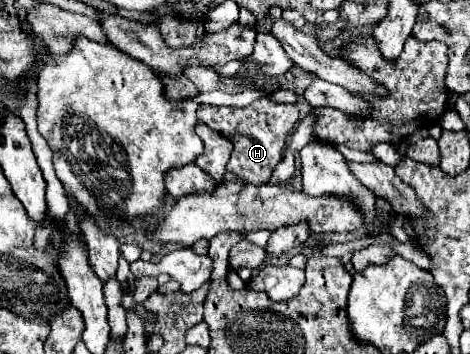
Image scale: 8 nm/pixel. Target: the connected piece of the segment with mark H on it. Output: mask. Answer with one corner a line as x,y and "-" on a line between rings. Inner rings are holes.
271,95
256,99
246,107
217,107
217,105
199,105
197,119
209,125
213,131
229,137
235,145
227,171
237,175
245,183
263,185
269,181
273,169
283,159
283,147
289,131
299,121
299,109
293,103
277,103

